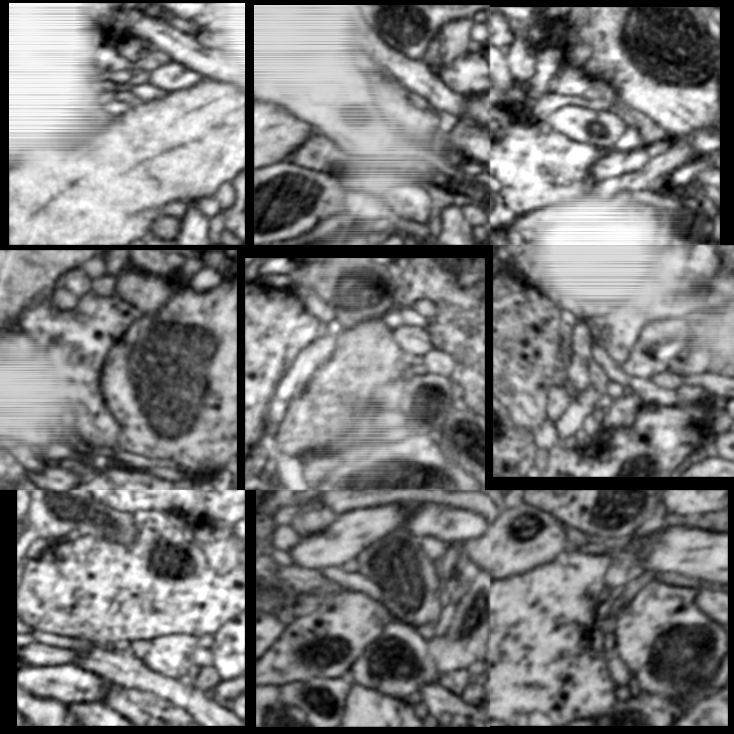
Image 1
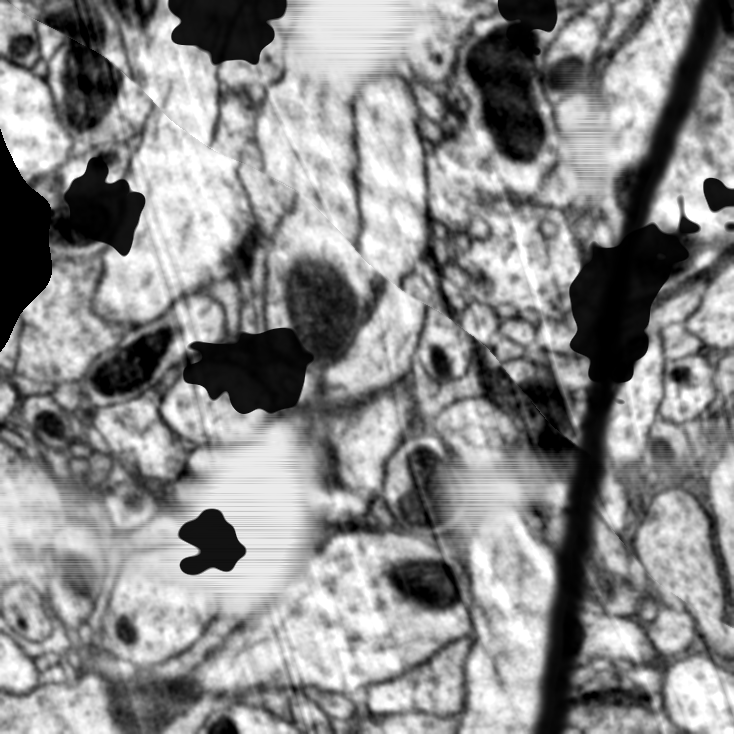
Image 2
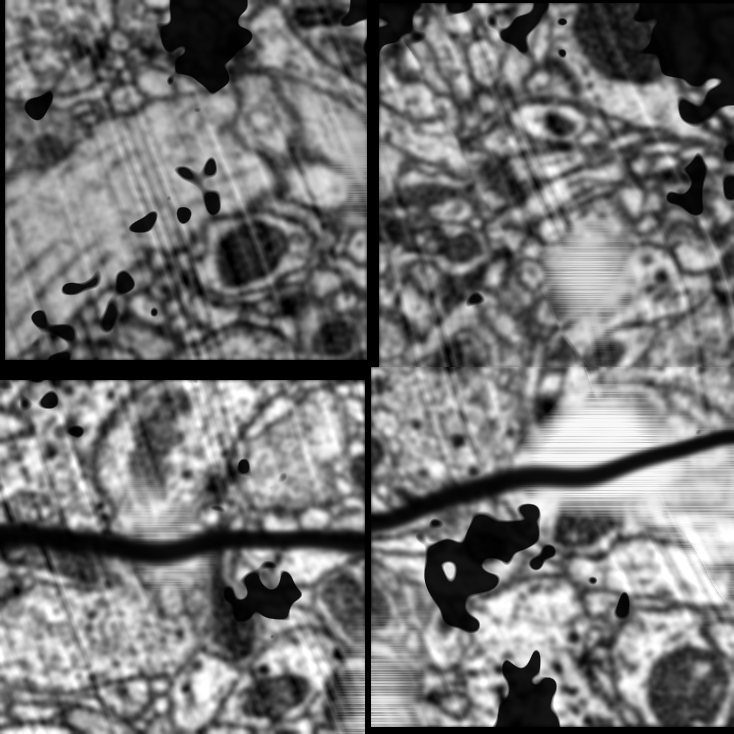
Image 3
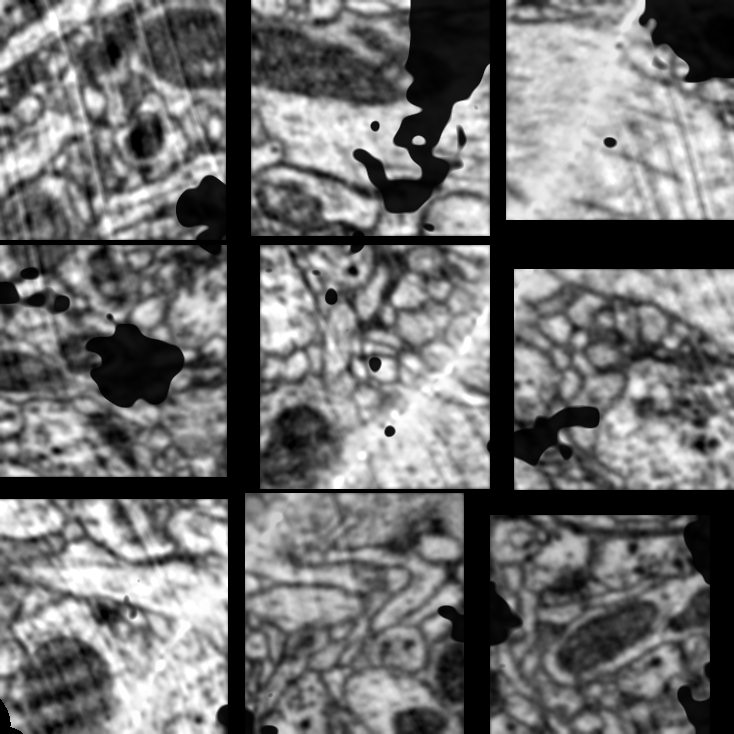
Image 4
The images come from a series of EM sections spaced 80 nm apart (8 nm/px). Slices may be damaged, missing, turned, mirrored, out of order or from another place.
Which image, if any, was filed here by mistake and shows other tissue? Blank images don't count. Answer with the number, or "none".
2

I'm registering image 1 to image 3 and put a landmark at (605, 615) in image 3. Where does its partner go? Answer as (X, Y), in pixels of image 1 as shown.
(615, 595)

